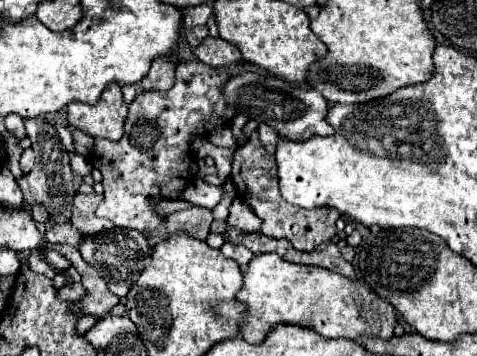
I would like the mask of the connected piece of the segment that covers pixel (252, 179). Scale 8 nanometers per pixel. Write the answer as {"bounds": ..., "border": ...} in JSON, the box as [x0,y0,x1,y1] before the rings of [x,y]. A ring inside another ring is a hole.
{"bounds":[230,131,340,251],"border":[[[256,131],[248,137],[244,145],[240,145],[234,151],[232,159],[232,173],[230,173],[238,197],[248,203],[254,213],[262,219],[260,231],[274,239],[288,239],[294,249],[298,251],[312,251],[316,245],[330,241],[336,235],[336,219],[340,213],[334,207],[320,207],[320,209],[302,209],[292,207],[290,203],[284,203],[278,187],[278,175],[276,175],[276,161],[274,155],[268,155],[260,141],[256,139]]]}

